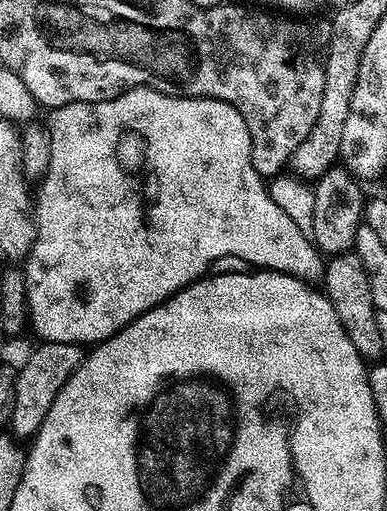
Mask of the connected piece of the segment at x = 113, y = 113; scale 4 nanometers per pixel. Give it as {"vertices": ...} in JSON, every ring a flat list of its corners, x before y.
{"vertices":[[128,87,114,99,105,101,75,101,58,105,47,110,46,128,50,135,50,167,43,181,39,182,39,195,34,201,36,214,36,242,22,265,30,325,40,339,54,343,70,343,81,347,91,347,108,337,113,337,122,327,126,327,138,315,161,305,167,297,172,297,179,289,185,289,199,281,209,272,214,259,234,255,244,259,250,267,260,271,285,273,297,277,299,281,316,283,323,278,325,258,294,224,286,212,274,203,265,178,254,171,252,162,252,140,246,131,246,119,230,103,213,97,175,97,162,91,143,87]]}

